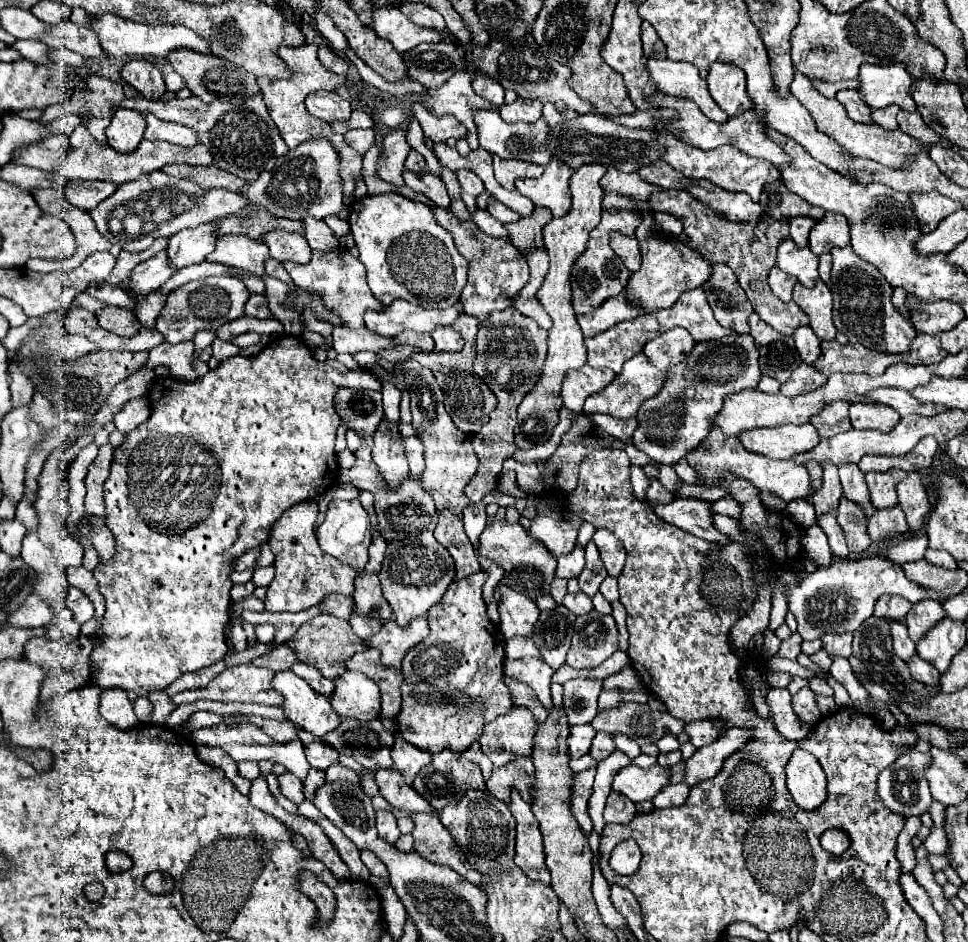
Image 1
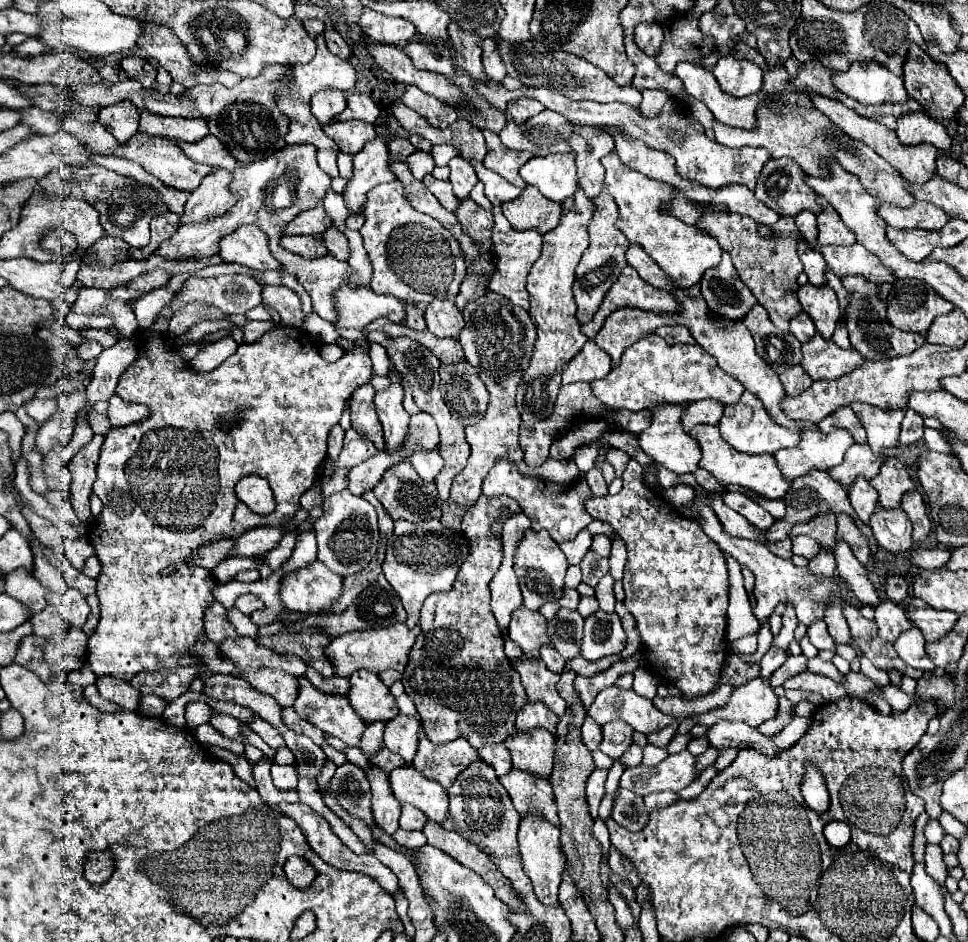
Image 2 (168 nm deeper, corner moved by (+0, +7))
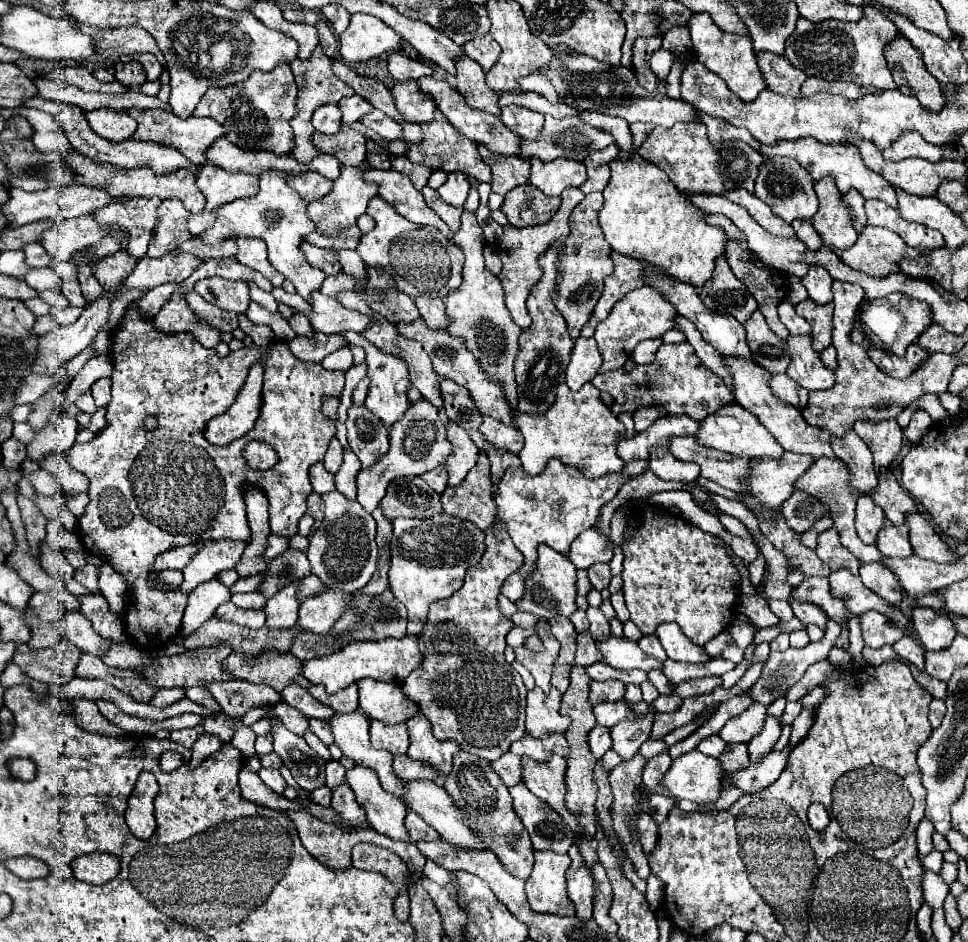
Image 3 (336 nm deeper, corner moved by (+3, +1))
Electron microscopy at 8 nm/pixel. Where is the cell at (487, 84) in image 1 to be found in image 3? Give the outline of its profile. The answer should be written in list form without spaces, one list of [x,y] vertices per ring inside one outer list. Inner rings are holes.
[[[479,36],[479,38],[473,38],[469,42],[463,44],[463,50],[469,58],[473,58],[475,62],[481,64],[481,68],[487,72],[499,58],[499,44],[493,40],[493,36]]]

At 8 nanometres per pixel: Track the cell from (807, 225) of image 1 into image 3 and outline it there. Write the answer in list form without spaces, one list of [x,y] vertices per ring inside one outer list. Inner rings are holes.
[[[795,220],[791,226],[795,228],[797,238],[803,240],[803,242],[807,244],[807,248],[811,248],[811,250],[819,250],[819,248],[823,246],[821,236],[815,232],[815,228],[813,228],[813,224],[811,224],[809,220]]]

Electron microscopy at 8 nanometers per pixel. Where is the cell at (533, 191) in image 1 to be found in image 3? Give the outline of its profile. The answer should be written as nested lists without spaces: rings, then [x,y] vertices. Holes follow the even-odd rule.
[[[531,158],[531,176],[529,184],[537,186],[547,196],[559,196],[569,186],[581,186],[585,180],[585,164],[571,158],[555,158],[543,162]]]

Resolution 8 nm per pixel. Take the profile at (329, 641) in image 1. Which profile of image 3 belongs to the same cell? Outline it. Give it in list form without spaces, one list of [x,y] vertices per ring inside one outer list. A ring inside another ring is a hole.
[[[263,652],[259,658],[247,658],[241,654],[229,654],[223,660],[223,668],[233,674],[235,680],[245,680],[251,684],[267,684],[275,690],[283,690],[291,684],[299,684],[303,688],[309,686],[309,682],[301,676],[301,660],[293,654],[275,654],[275,652]]]

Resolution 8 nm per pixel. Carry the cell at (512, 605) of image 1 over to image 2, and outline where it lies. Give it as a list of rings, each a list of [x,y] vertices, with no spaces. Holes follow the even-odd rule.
[[[524,606],[512,612],[508,636],[524,650],[528,658],[538,658],[538,648],[550,644],[546,634],[546,618],[540,612],[526,610]]]

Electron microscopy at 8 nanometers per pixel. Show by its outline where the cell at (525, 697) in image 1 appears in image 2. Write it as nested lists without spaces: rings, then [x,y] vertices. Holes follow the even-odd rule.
[[[526,700],[522,710],[518,710],[518,718],[516,718],[516,728],[518,730],[546,728],[548,732],[554,734],[556,726],[558,726],[558,716],[552,710],[548,710],[544,706],[544,702],[530,702],[530,700]]]

